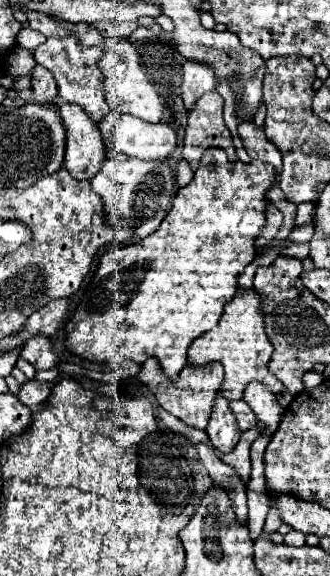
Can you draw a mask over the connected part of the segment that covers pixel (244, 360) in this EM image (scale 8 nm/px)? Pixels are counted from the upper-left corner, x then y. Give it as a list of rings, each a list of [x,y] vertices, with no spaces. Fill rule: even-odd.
[[[255,289],[239,291],[235,295],[235,301],[229,301],[223,309],[223,317],[219,319],[219,325],[203,335],[199,335],[187,353],[187,363],[191,365],[205,365],[211,361],[221,361],[225,367],[225,383],[223,383],[223,395],[227,399],[241,399],[243,389],[249,381],[261,381],[267,385],[279,399],[283,407],[287,407],[293,401],[293,395],[285,391],[285,387],[269,375],[267,363],[273,353],[273,345],[265,333],[265,309],[263,309],[263,297],[255,293]]]

